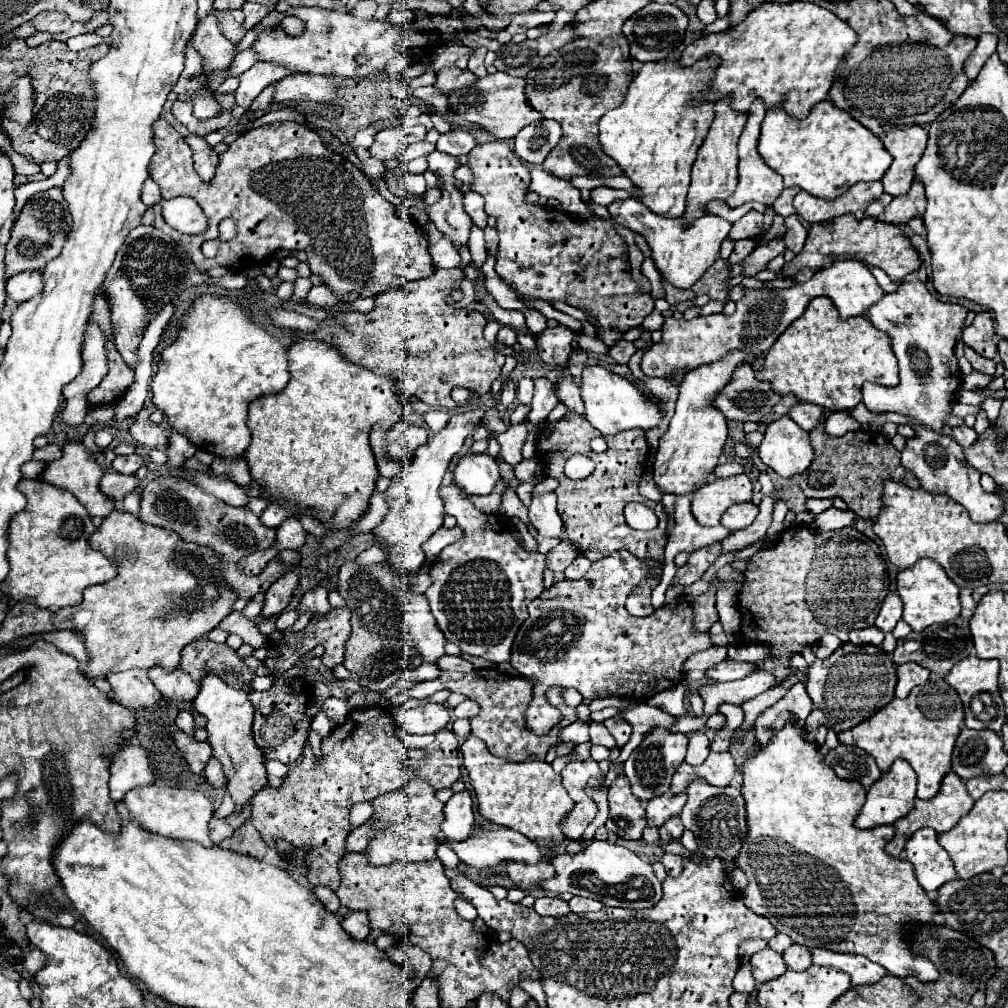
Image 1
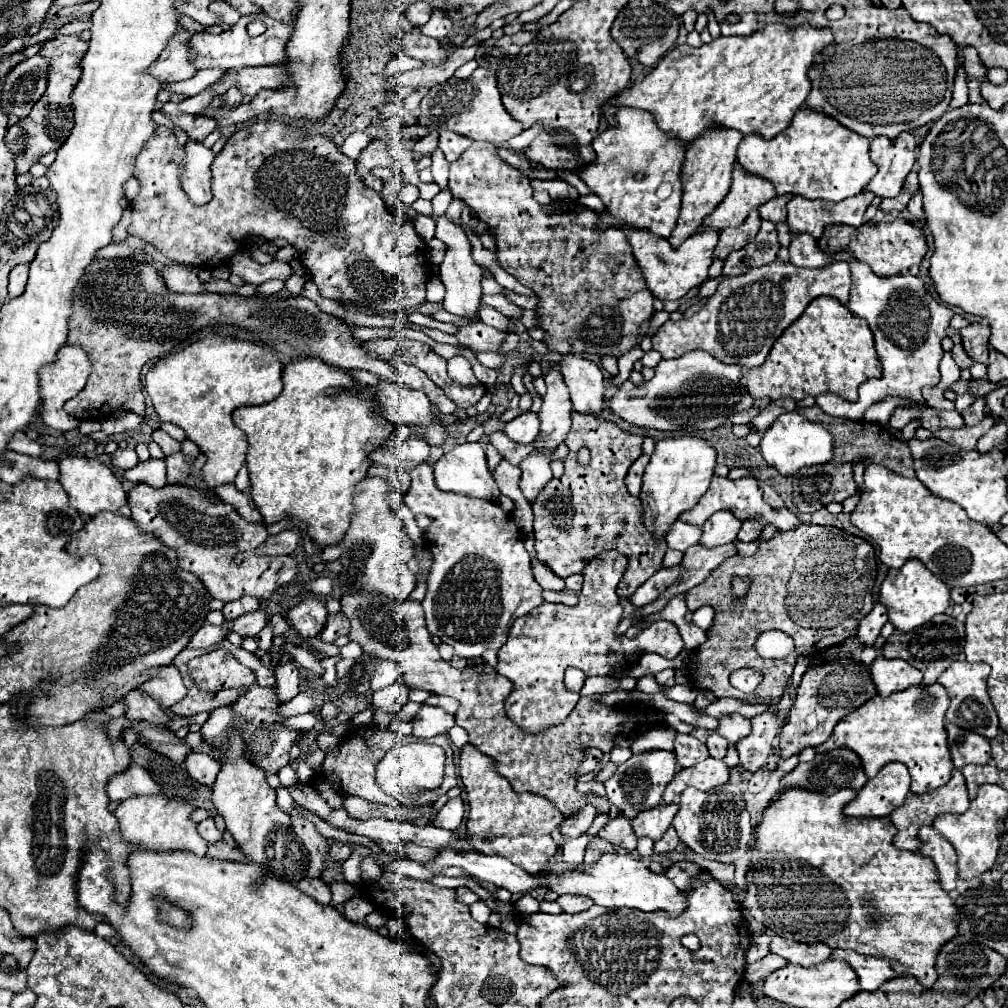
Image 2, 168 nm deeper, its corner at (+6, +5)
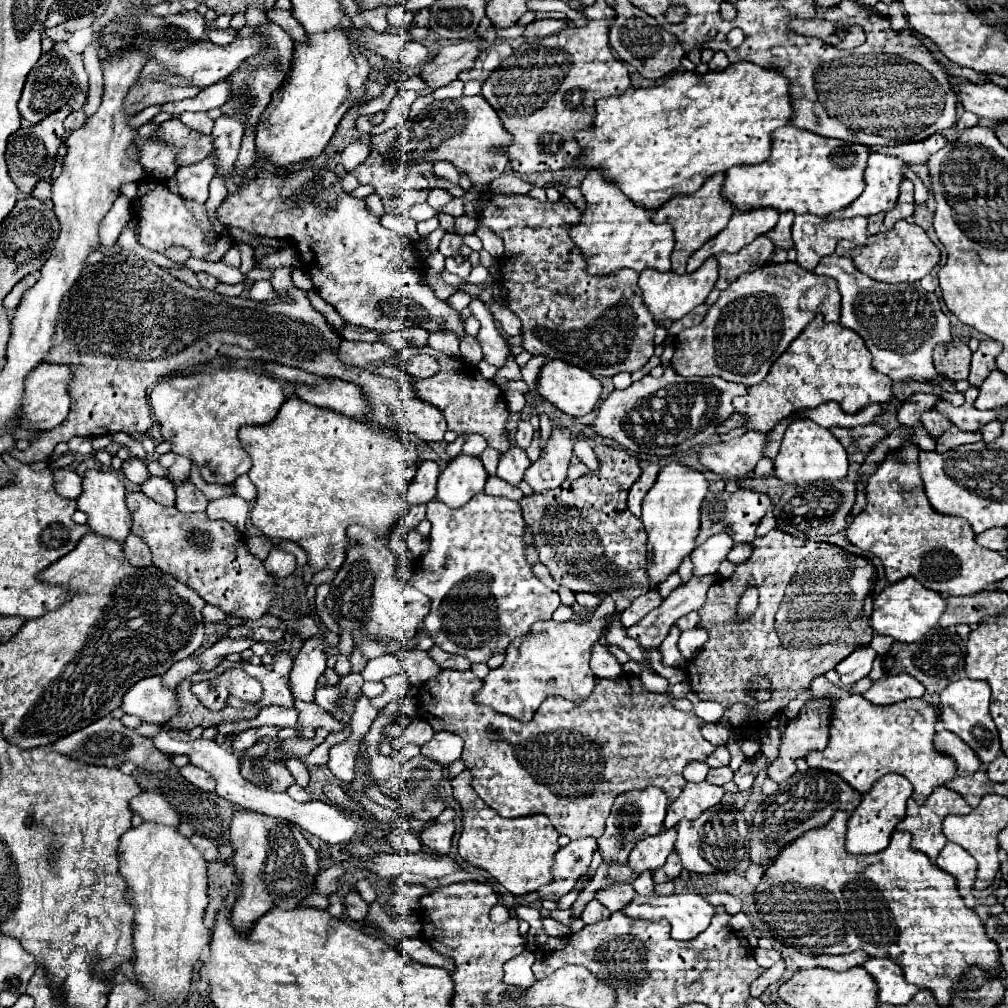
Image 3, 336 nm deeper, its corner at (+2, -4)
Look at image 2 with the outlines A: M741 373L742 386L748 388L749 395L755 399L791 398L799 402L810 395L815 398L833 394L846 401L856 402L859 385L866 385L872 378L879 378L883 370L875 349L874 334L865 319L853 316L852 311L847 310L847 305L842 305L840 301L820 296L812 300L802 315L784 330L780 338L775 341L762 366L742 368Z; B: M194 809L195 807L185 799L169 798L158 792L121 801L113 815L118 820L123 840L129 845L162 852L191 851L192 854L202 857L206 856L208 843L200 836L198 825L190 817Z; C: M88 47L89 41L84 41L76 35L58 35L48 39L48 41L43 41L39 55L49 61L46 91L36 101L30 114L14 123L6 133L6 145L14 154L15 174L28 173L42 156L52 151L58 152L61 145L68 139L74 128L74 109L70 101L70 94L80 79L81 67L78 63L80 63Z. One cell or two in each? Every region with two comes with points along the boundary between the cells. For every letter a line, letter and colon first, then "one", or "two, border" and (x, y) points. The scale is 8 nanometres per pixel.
A: one
B: one
C: one

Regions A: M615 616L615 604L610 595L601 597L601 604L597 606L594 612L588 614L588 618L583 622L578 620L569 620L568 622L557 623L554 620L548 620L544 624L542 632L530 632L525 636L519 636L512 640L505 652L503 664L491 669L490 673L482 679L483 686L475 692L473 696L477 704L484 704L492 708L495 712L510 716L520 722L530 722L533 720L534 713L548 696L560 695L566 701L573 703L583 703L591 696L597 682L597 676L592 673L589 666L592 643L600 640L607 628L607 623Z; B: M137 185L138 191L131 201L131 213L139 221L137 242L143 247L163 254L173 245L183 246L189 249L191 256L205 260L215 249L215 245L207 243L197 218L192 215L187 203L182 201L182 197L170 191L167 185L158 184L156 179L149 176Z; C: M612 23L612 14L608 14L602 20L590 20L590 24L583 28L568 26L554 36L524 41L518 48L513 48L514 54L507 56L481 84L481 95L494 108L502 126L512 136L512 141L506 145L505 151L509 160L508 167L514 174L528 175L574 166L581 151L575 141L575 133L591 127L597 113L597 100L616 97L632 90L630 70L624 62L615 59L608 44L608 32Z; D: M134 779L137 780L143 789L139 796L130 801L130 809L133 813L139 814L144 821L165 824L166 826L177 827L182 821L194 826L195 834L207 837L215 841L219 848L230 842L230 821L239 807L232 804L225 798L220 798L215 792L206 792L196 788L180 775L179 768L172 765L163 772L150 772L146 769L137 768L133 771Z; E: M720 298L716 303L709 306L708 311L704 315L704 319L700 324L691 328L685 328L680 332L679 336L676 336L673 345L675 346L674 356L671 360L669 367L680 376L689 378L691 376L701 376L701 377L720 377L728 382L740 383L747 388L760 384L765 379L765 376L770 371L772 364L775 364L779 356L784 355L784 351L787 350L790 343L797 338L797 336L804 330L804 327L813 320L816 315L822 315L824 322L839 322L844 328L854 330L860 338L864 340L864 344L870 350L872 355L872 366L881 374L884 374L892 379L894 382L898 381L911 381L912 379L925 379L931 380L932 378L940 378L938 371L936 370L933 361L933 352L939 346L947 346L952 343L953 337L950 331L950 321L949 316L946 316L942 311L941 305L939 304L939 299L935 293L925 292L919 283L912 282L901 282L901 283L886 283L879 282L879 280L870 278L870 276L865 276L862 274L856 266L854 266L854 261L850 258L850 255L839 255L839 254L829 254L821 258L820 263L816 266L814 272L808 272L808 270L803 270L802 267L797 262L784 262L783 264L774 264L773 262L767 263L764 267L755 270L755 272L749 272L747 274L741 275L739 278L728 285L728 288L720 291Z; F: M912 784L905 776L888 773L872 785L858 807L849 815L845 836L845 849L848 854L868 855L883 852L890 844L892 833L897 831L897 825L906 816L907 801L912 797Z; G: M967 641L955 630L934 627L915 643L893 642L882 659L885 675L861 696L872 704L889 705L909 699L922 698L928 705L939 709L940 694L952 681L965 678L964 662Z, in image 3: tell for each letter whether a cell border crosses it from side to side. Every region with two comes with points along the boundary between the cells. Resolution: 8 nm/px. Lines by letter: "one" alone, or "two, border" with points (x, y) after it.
A: one
B: one
C: one
D: two, border (143, 791), (155, 790), (158, 792), (174, 808), (181, 820)
E: two, border (814, 272), (827, 275), (835, 281), (840, 295), (839, 321)
F: one
G: two, border (885, 673), (896, 674), (905, 672), (912, 675), (924, 688), (921, 696)

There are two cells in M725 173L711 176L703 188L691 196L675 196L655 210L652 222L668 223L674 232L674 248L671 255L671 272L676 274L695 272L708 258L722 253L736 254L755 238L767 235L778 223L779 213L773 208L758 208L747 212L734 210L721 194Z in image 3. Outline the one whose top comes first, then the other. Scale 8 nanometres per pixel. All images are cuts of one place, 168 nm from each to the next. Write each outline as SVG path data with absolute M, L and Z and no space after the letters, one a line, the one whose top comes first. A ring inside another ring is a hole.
M725 173L715 174L706 180L703 188L696 191L695 195L675 196L659 210L654 211L652 222L656 224L668 223L674 232L675 245L671 255L671 272L685 273L686 265L693 252L698 251L705 242L717 236L732 218L734 209L721 194L724 178Z
M758 208L747 212L734 210L728 225L708 240L688 260L685 273L691 274L708 258L722 253L736 254L755 238L767 235L778 223L779 213L773 208Z

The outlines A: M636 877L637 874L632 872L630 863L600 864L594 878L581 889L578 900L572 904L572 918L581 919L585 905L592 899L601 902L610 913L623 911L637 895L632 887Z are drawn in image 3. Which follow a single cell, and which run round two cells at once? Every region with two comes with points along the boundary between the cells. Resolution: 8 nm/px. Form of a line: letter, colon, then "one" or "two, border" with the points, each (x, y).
A: two, border (631, 885), (625, 882), (612, 882), (607, 887), (599, 890), (594, 895), (594, 898)

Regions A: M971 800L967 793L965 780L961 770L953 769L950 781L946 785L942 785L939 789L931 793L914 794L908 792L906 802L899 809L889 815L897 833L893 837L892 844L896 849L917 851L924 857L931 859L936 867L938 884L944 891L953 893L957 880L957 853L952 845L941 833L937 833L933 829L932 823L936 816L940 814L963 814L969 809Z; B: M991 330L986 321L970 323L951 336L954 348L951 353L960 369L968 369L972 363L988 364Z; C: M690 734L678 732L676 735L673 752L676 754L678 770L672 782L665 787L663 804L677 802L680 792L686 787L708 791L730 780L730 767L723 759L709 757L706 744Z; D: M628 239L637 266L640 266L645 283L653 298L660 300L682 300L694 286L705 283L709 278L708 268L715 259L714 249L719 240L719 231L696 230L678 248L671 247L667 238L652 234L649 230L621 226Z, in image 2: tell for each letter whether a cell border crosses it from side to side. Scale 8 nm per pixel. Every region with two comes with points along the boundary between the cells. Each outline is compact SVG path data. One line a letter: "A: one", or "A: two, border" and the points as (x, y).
A: two, border (930, 826), (924, 823), (918, 829), (919, 846), (917, 849)
B: two, border (958, 331), (965, 352), (974, 361)
C: two, border (708, 757), (691, 766), (678, 767)
D: one

